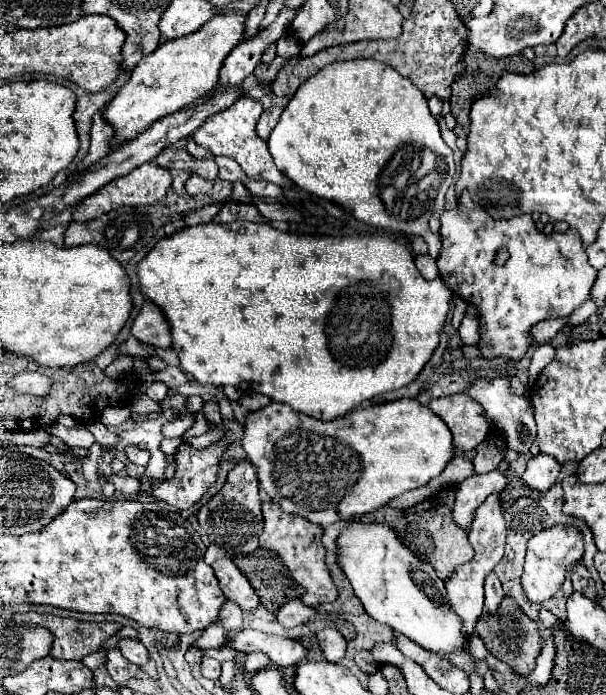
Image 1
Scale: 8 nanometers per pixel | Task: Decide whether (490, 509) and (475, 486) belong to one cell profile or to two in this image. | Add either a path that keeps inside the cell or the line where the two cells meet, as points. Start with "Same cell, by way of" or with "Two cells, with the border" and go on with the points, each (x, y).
Two cells, with the border (468, 531), (471, 527), (475, 510), (489, 496), (493, 494), (499, 495)

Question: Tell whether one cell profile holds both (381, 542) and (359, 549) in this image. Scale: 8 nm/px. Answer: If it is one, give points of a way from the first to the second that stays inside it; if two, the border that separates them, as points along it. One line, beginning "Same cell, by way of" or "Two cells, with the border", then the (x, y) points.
Same cell, by way of (371, 550)

